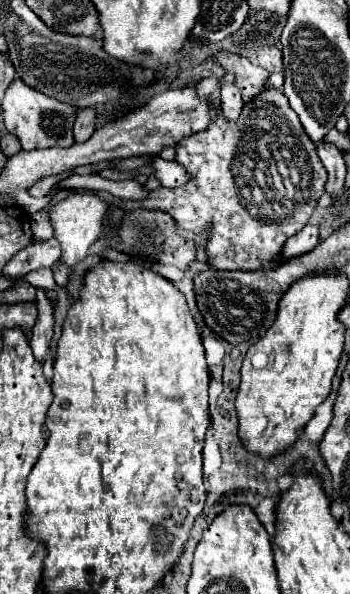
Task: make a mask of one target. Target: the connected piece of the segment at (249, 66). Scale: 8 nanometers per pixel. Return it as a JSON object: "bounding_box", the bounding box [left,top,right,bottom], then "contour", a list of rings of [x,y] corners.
{"bounding_box":[212,50,268,102],"contour":[[[218,50],[212,60],[224,68],[224,72],[234,74],[234,84],[238,86],[238,90],[242,92],[244,102],[252,100],[256,96],[256,92],[264,90],[264,84],[268,80],[268,72],[260,66],[254,66],[246,56],[234,54],[234,52],[226,52],[226,50]]]}

